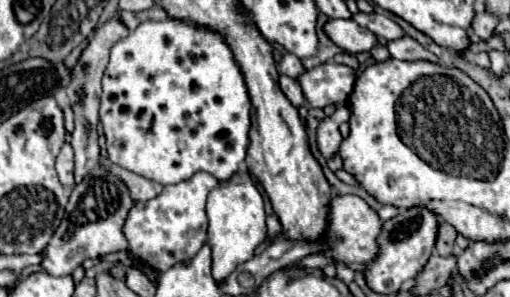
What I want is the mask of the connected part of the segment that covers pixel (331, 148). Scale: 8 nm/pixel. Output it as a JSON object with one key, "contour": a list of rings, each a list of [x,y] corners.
{"contour":[[[338,106],[334,110],[334,114],[330,116],[324,116],[316,128],[316,144],[318,144],[318,152],[324,156],[324,158],[330,158],[338,152],[338,146],[340,146],[340,130],[338,126],[342,122],[346,122],[350,116],[348,108],[346,106]]]}

